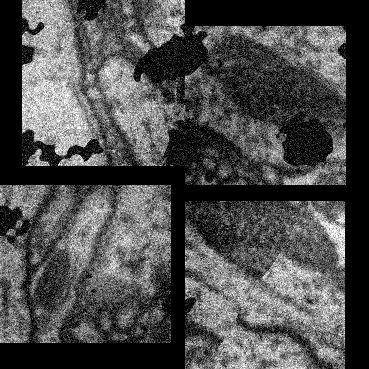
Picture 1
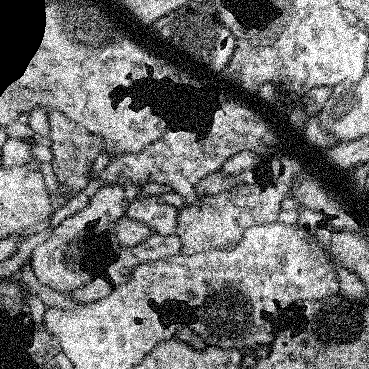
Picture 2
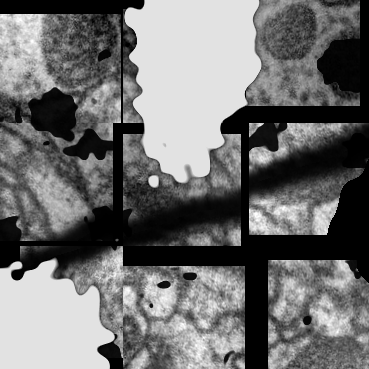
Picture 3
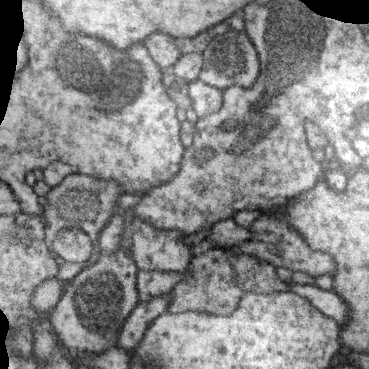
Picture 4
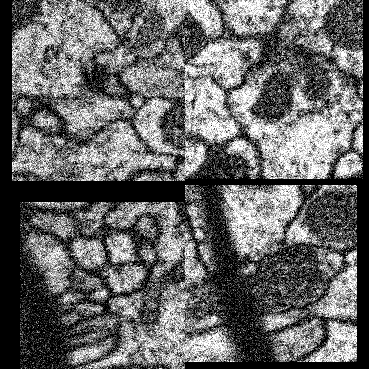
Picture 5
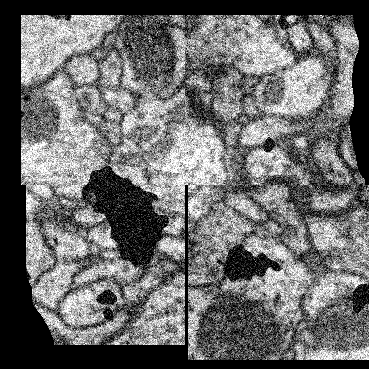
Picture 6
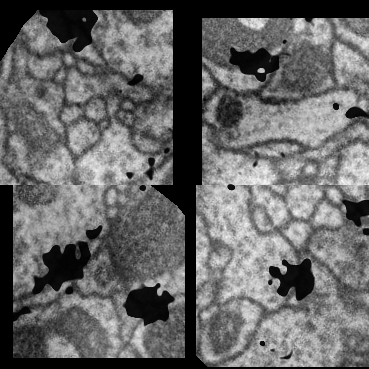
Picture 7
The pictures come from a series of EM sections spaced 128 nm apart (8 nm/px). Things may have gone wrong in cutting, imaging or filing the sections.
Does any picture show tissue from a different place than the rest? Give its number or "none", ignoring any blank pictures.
1

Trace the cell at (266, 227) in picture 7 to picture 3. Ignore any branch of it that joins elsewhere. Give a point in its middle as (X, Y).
(201, 241)

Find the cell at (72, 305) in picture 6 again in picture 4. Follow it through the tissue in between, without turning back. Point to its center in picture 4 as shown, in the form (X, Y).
(93, 307)

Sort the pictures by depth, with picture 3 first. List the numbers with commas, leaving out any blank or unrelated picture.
3, 7, 5, 4, 2, 6

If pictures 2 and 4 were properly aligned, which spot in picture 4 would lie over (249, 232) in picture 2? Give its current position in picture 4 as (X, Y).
(245, 293)

